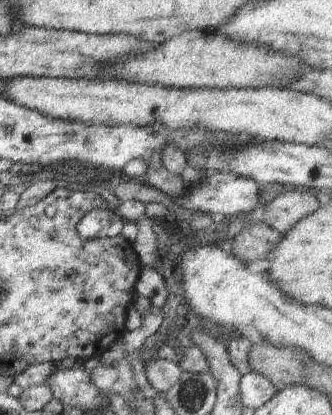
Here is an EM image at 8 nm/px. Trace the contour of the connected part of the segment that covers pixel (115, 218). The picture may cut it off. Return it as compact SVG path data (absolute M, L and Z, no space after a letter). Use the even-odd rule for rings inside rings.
M95 209L88 212L77 225L76 231L83 240L99 240L115 238L121 235L121 231L127 221L117 212L108 209Z

